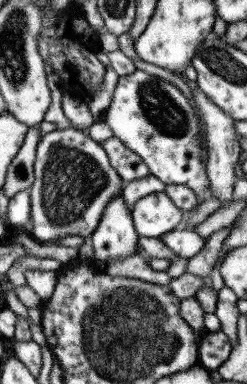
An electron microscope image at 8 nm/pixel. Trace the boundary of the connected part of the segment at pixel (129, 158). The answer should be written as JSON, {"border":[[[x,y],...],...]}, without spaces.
{"border":[[[110,137],[100,144],[108,156],[110,165],[123,182],[137,180],[150,174],[145,163],[134,152],[123,146],[115,137]]]}

